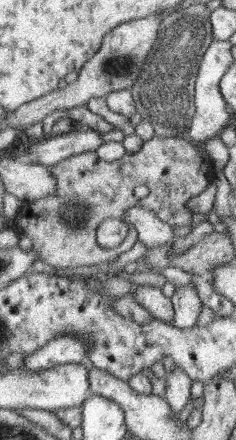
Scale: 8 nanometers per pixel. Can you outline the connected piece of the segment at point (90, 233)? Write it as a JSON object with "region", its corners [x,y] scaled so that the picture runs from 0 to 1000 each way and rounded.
{"region":[[[648,311],[606,323],[593,341],[572,348],[530,348],[487,366],[424,361],[415,343],[364,343],[305,352],[254,366],[212,384],[237,411],[233,439],[157,459],[110,459],[93,468],[97,482],[76,489],[72,527],[119,532],[140,550],[140,564],[169,575],[169,593],[212,605],[305,611],[331,605],[407,605],[424,598],[496,589],[513,577],[547,570],[576,555],[585,530],[551,511],[542,532],[496,564],[432,564],[407,548],[407,518],[453,493],[530,491],[530,482],[564,468],[631,473],[686,502],[720,514],[797,514],[814,507],[818,482],[797,473],[797,457],[843,443],[907,405],[903,375],[864,355],[856,341],[805,325],[792,311]]]}

